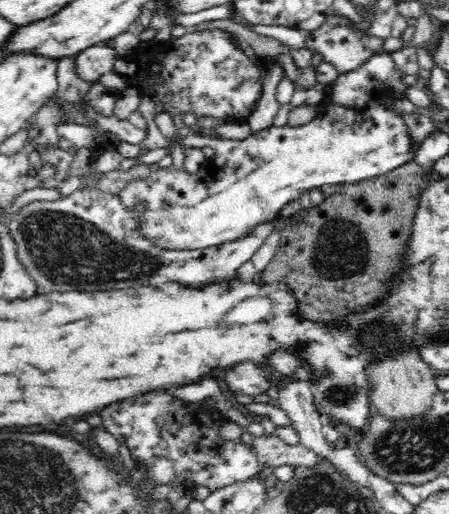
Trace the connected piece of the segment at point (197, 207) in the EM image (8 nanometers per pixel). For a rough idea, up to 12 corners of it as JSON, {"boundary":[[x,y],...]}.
{"boundary":[[384,52],[339,74],[304,126],[172,165],[119,194],[168,250],[245,237],[324,184],[414,161]]}

